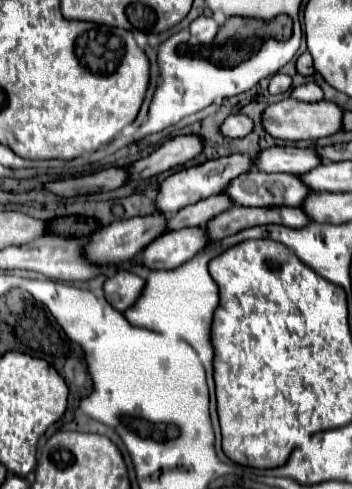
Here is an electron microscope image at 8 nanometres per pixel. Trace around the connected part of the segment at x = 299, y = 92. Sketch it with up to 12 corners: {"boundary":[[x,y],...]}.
{"boundary":[[316,83],[294,87],[290,97],[320,101],[322,89]]}

